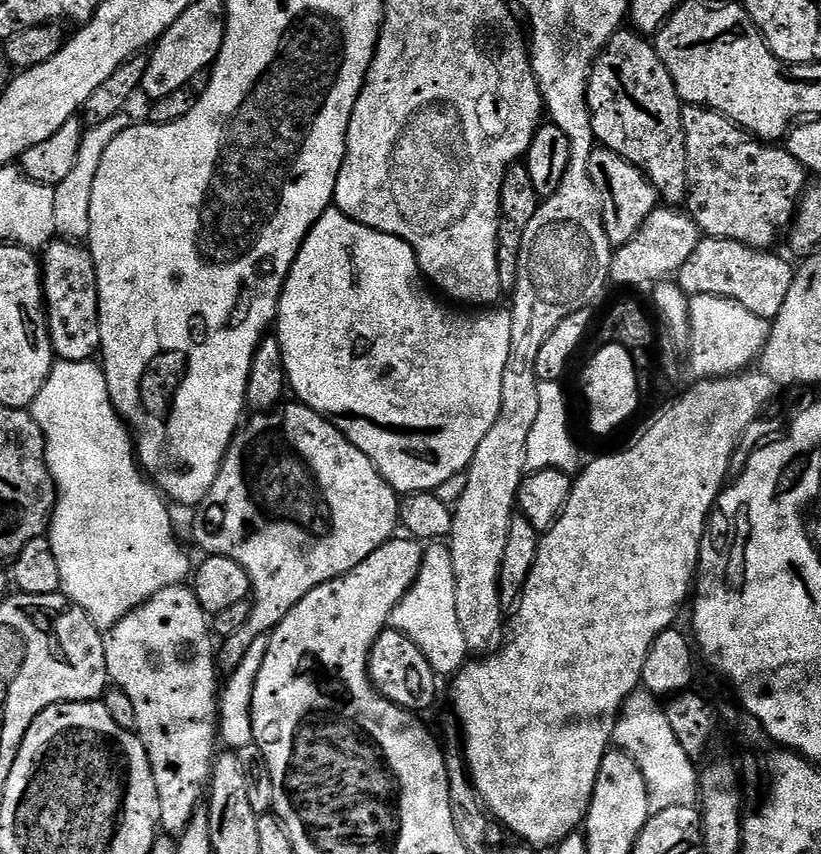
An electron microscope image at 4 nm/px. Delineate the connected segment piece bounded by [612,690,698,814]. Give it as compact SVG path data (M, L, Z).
M643 690L633 692L624 703L612 738L619 751L630 754L630 758L638 762L642 778L646 778L649 813L655 814L670 806L693 806L698 788L698 768L692 765L695 764L693 757L686 754L678 738L674 738L674 730L670 730L670 722L657 697Z

